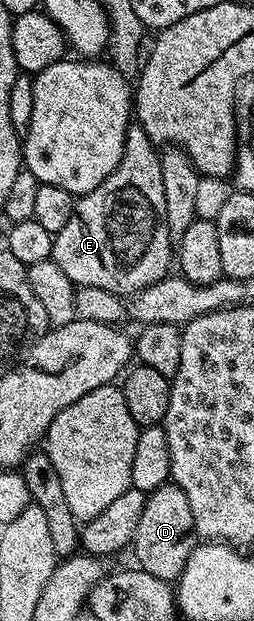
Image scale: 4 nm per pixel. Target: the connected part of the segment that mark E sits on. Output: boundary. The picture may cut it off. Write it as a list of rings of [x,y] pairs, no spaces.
[[[133,122],[127,130],[125,149],[119,166],[115,166],[113,173],[103,182],[99,182],[95,190],[85,196],[76,197],[67,226],[63,226],[63,230],[54,235],[51,259],[74,282],[99,286],[103,290],[111,290],[117,296],[129,298],[135,292],[142,292],[156,280],[164,280],[170,275],[174,256],[175,248],[167,230],[167,202],[163,202],[161,152],[158,145],[149,141],[141,125]]]

